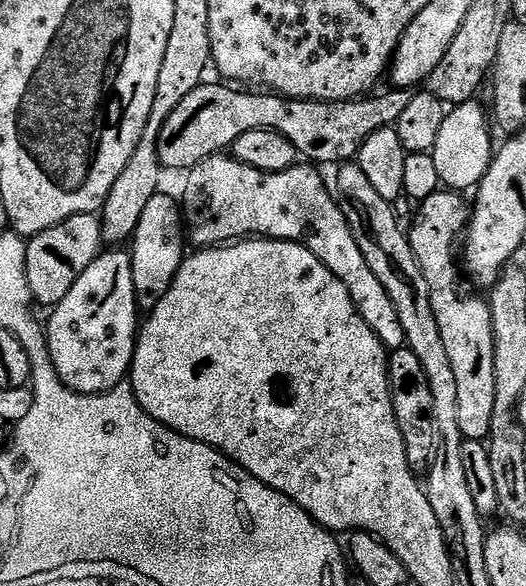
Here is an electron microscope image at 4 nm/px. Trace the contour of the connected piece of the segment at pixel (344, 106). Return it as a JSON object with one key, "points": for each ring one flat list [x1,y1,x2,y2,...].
{"points":[[202,83,190,91,190,95,174,107,174,115,166,119,158,141,160,164,165,170,192,169,206,159,231,150,238,135,254,130,274,131,282,135,307,162,321,166,328,163,340,165,353,160,374,131,393,126,416,94,413,89,393,88,390,93,362,101,294,100,280,94,241,91,228,83,208,84]]}

